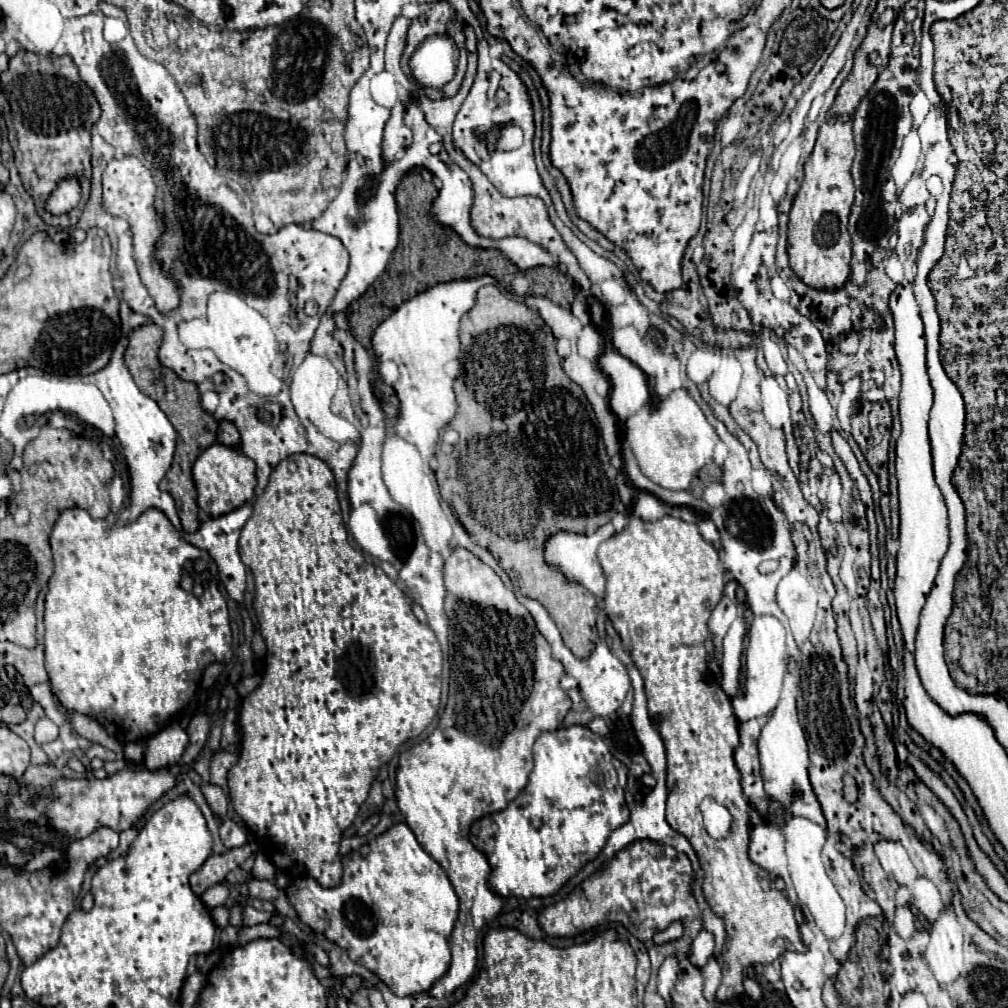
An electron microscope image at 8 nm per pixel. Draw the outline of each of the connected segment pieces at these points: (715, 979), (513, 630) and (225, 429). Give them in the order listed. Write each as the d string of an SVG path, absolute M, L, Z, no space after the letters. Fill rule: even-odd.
M711 958L703 968L703 996L709 1000L709 1002L715 1002L715 992L721 984L721 968L719 964L715 962L715 958Z
M453 548L443 566L443 580L447 590L445 612L449 616L449 702L433 734L399 756L395 784L397 806L405 816L407 826L413 830L419 844L443 866L459 896L459 918L451 934L453 960L447 976L437 980L429 990L433 996L449 996L473 976L477 964L479 930L497 918L503 908L503 898L493 894L487 886L491 868L487 858L469 842L469 828L481 816L503 810L525 788L533 768L533 742L543 732L557 730L573 704L569 694L555 680L555 664L549 666L549 662L559 662L551 656L551 646L537 630L533 616L527 612L527 608L523 608L523 604L519 604L515 594L503 584L491 566L487 566L467 548ZM529 674L533 686L531 690L525 690L525 680L529 680Z
M219 422L219 432L217 432L217 442L219 444L225 444L225 446L231 446L235 450L239 450L239 444L241 444L241 436L237 432L237 428L231 424L231 422Z

